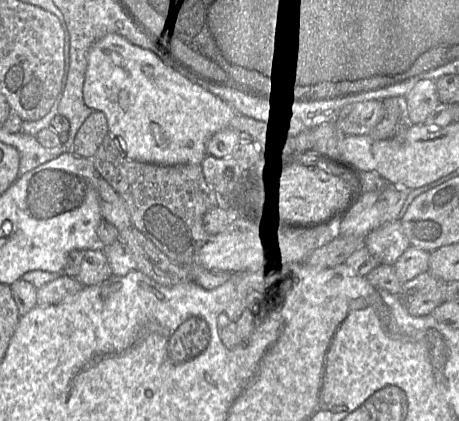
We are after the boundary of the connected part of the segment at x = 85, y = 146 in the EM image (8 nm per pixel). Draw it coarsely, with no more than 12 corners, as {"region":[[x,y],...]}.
{"region":[[93,111],[70,152],[92,159],[107,135],[104,113]]}

